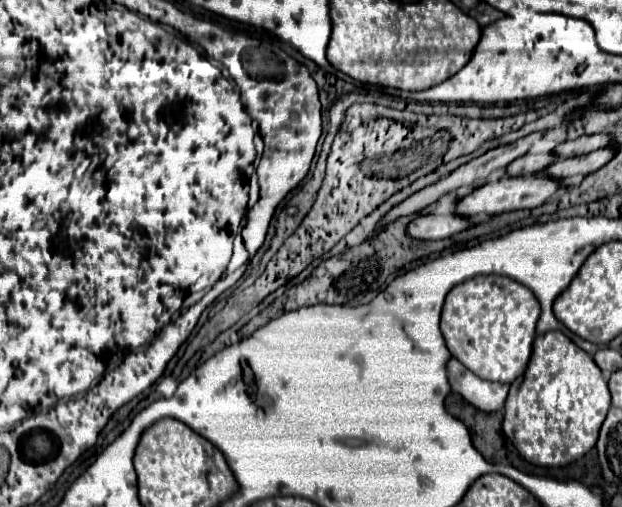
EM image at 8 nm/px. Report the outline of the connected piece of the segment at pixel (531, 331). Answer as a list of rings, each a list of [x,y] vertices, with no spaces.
[[[475,276],[457,284],[445,298],[441,332],[449,352],[473,374],[493,382],[513,382],[531,358],[541,306],[535,294],[507,276]]]

